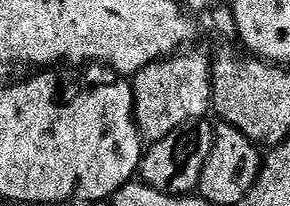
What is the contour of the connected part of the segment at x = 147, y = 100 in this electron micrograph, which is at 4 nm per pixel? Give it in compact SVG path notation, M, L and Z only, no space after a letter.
M189 52L162 57L161 61L151 63L132 79L133 116L137 119L137 133L146 143L152 144L163 140L163 136L171 136L175 128L204 119L208 115L205 113L210 113L213 100L213 72L210 59L205 59L201 54L185 53Z

